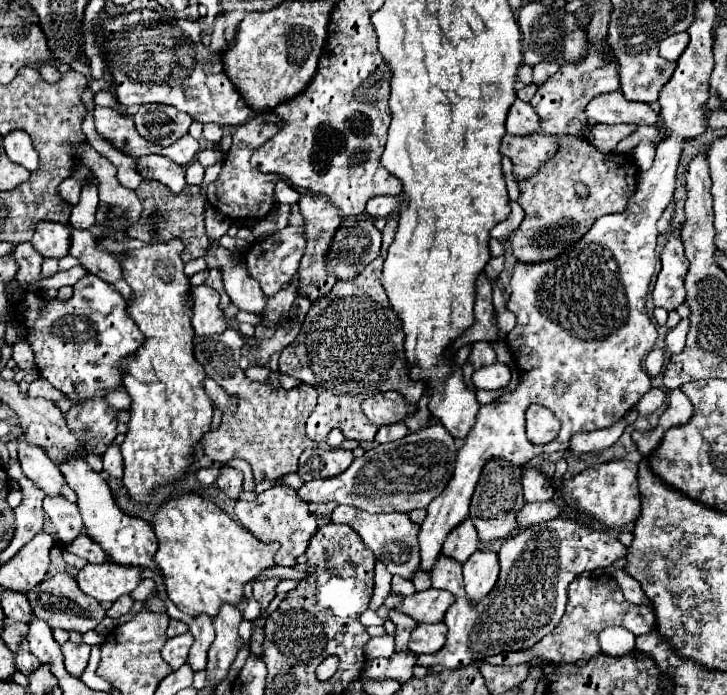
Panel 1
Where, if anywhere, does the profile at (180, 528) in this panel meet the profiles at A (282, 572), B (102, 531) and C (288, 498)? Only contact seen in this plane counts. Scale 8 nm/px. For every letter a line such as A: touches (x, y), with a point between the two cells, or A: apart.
A: touches (265, 570)
B: touches (156, 550)
C: touches (259, 539)

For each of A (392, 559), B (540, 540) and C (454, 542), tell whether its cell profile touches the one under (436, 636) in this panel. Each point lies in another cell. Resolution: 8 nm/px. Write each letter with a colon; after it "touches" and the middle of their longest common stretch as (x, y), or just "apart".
A: apart
B: touches (442, 646)
C: apart

